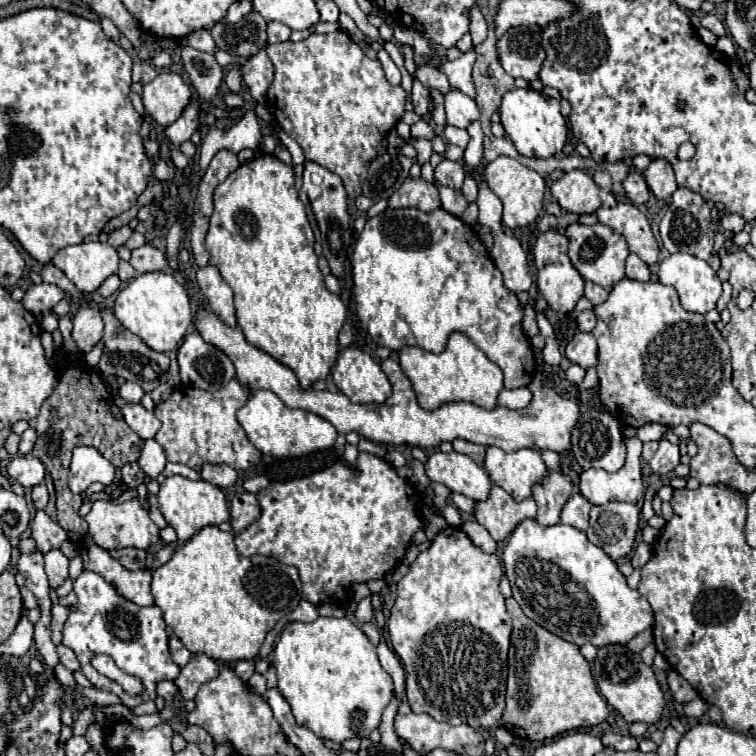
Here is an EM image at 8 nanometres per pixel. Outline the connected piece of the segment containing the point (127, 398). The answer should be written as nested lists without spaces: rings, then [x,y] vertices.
[[[123,383],[121,387],[119,387],[119,395],[121,395],[121,399],[125,401],[125,403],[139,403],[141,399],[143,399],[143,395],[145,395],[145,391],[137,385],[137,383]]]

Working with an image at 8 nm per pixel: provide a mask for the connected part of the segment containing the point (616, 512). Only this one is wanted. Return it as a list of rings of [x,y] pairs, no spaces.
[[[613,501],[607,505],[593,505],[587,537],[617,561],[631,553],[637,529],[639,509],[633,503]]]

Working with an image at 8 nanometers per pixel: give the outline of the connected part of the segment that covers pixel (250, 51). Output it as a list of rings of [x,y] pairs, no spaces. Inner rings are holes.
[[[251,11],[237,23],[217,23],[211,35],[219,49],[249,59],[267,45],[267,21],[257,11]]]

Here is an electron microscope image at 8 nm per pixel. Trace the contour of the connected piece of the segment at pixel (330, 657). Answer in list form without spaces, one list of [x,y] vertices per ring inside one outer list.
[[[319,617],[313,623],[293,621],[289,623],[275,649],[273,649],[273,665],[279,679],[279,691],[285,701],[291,705],[291,711],[299,725],[311,729],[319,739],[331,739],[341,743],[353,737],[369,737],[373,729],[379,727],[381,713],[389,705],[393,697],[393,679],[381,667],[377,659],[377,647],[367,639],[367,635],[347,617],[333,619],[333,617]]]

